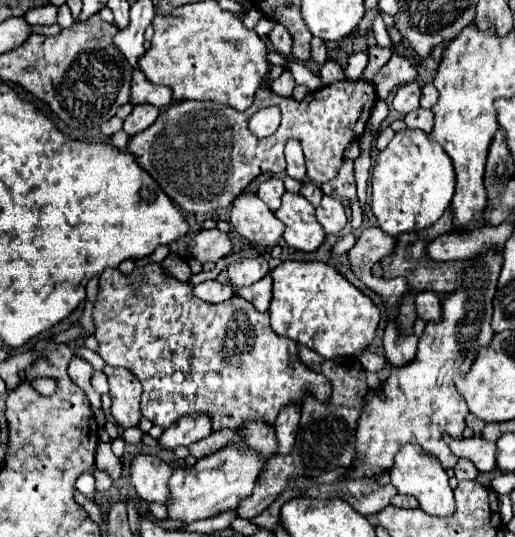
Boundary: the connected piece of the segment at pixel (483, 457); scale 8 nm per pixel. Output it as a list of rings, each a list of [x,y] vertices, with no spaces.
[[[464,438],[464,440],[448,440],[448,446],[456,456],[468,458],[482,472],[496,470],[496,444],[486,442],[484,438]]]

